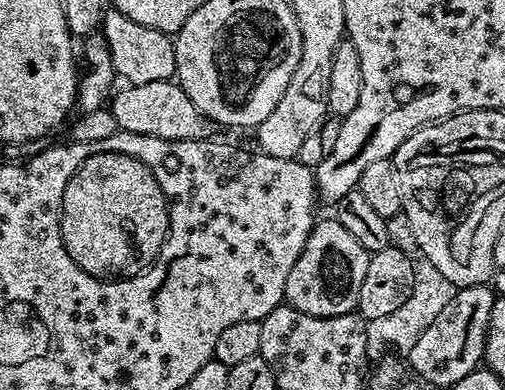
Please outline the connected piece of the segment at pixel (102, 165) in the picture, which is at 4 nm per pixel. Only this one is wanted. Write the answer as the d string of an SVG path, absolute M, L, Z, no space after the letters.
M95 150L72 173L68 185L64 189L62 198L62 233L63 236L70 235L90 235L94 243L102 243L106 235L110 235L110 251L98 247L94 255L98 259L103 259L103 276L111 280L140 275L147 267L153 263L154 259L162 251L162 246L166 240L166 232L170 229L170 213L168 210L168 200L156 177L136 157L128 157L124 153L115 151Z

